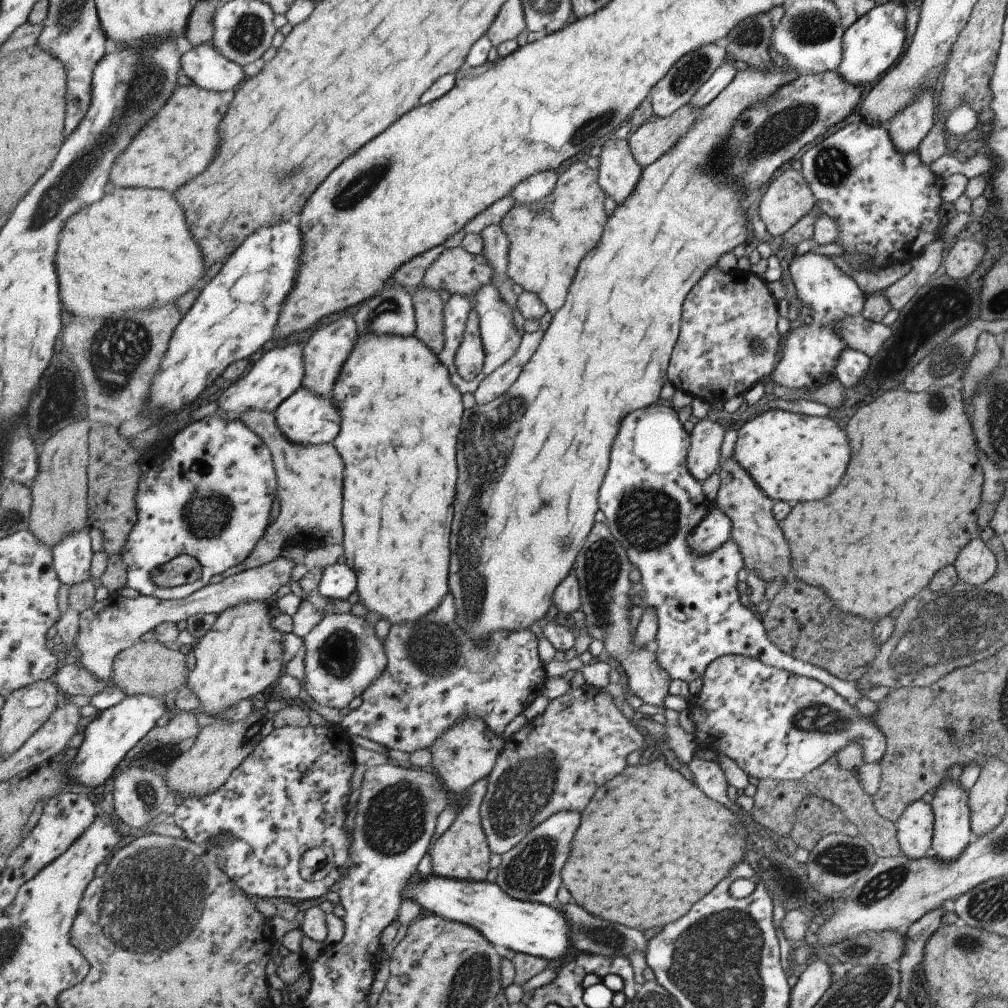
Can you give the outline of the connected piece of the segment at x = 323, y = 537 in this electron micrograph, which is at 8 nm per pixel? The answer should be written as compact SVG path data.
M245 410L241 418L255 430L270 448L274 457L278 475L280 513L269 525L262 541L251 552L250 558L243 562L245 571L261 568L282 555L289 545L319 546L328 544L344 544L344 494L343 494L343 460L334 443L325 445L303 446L285 436L279 428L275 412L265 410Z

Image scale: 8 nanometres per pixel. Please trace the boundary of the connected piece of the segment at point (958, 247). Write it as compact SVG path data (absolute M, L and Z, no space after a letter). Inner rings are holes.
M972 237L955 239L944 255L946 276L951 279L966 278L979 266L984 251L985 245Z

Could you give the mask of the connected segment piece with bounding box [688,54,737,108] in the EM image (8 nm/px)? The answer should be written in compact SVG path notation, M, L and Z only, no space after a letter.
M726 54L721 65L713 70L713 75L689 98L688 104L691 108L699 108L699 106L711 103L725 86L731 84L729 80L733 80L737 72L733 67L734 62L735 58Z

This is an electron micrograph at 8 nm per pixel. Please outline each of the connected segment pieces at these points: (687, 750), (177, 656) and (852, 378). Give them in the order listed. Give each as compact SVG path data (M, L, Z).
M667 709L663 711L665 718L665 740L669 742L669 748L675 752L675 756L683 764L688 764L691 754L698 745L694 735L685 733L678 723L679 710Z
M137 642L131 648L127 648L115 658L112 677L120 691L124 691L128 696L137 694L149 694L149 696L159 696L165 698L179 690L181 686L187 685L187 678L190 676L187 668L187 656L185 648L173 650L169 645L156 642Z
M845 347L845 350L841 350L841 354L837 356L834 377L839 380L844 388L853 390L853 386L857 382L861 382L863 374L867 370L869 370L869 357L863 352Z

